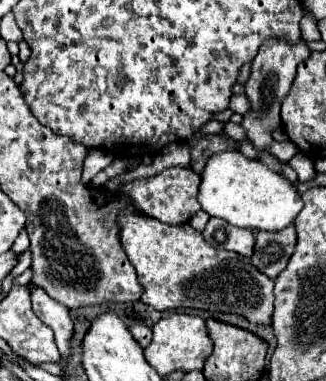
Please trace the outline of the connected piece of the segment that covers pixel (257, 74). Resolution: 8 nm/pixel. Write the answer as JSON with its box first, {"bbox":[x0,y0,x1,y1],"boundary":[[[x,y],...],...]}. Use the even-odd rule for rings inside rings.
{"bbox":[242,43,310,173],"boundary":[[[262,43],[258,55],[252,61],[252,73],[250,79],[246,81],[246,91],[244,95],[250,101],[250,111],[244,115],[242,119],[242,127],[246,131],[248,141],[258,149],[260,153],[260,161],[264,165],[268,165],[272,171],[280,173],[280,167],[286,165],[284,161],[280,161],[278,157],[270,155],[268,147],[274,145],[274,131],[280,129],[282,121],[280,121],[280,105],[282,99],[288,95],[290,85],[296,77],[296,67],[298,63],[302,63],[306,57],[310,55],[310,49],[306,47],[306,43],[298,43],[298,47],[286,47],[286,43]]]}

